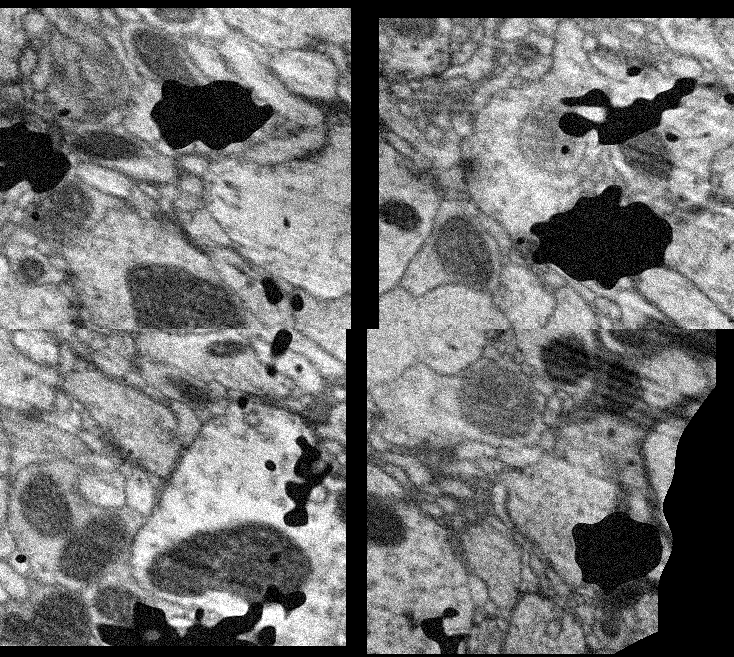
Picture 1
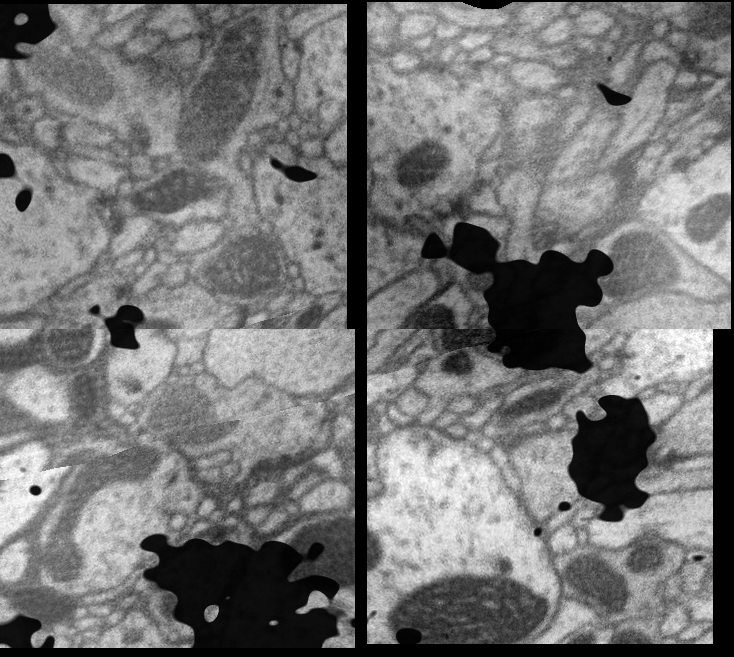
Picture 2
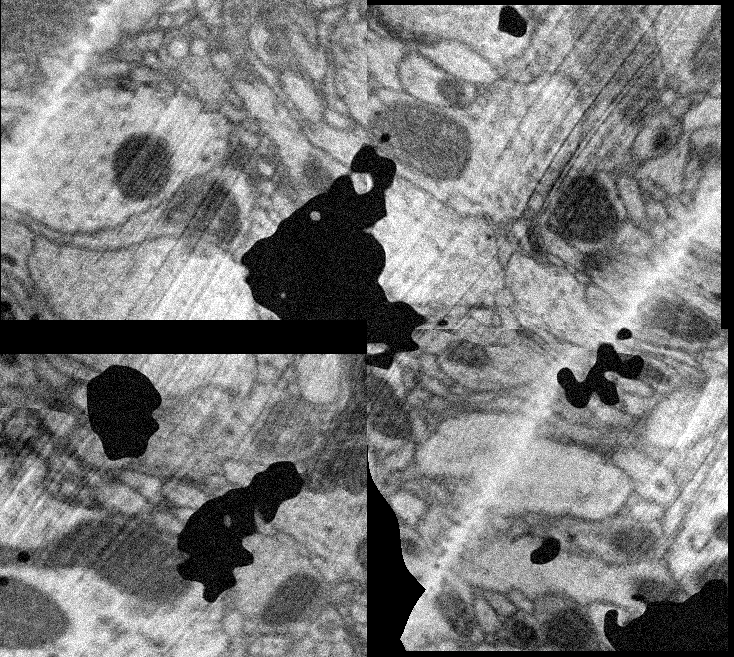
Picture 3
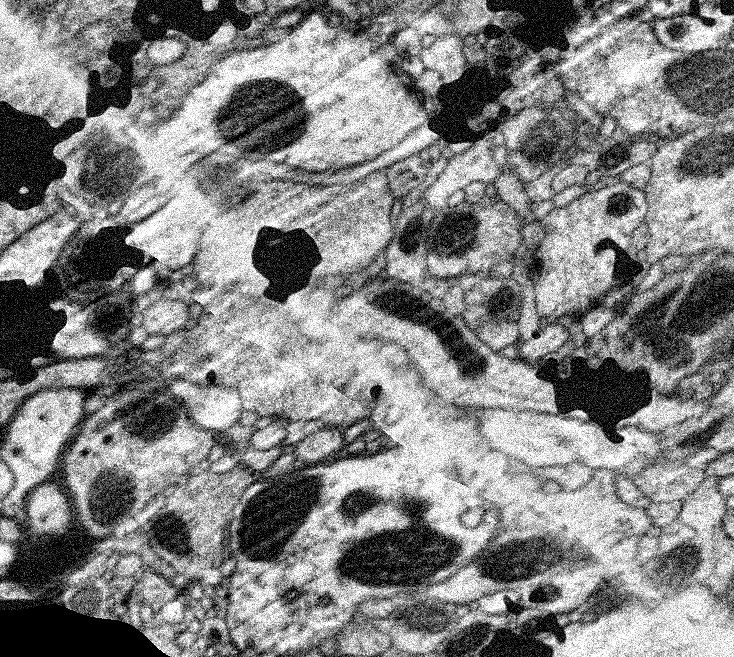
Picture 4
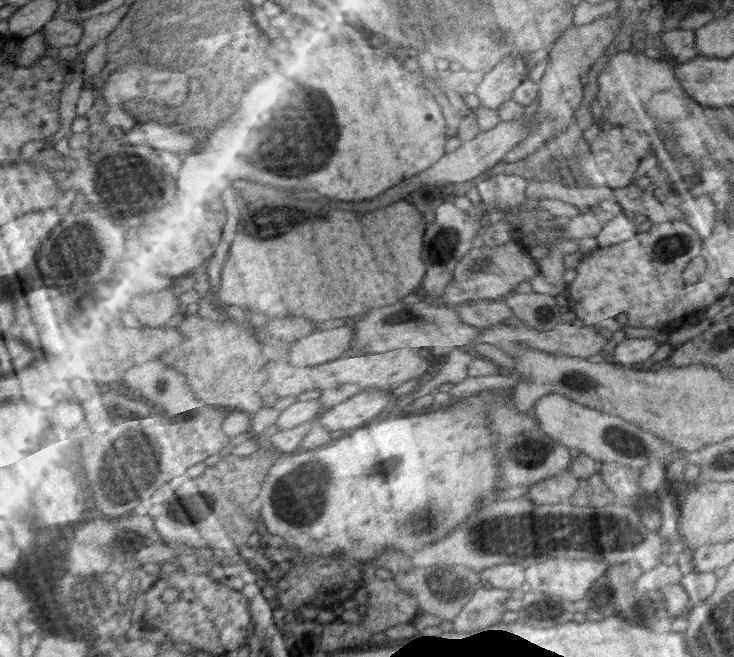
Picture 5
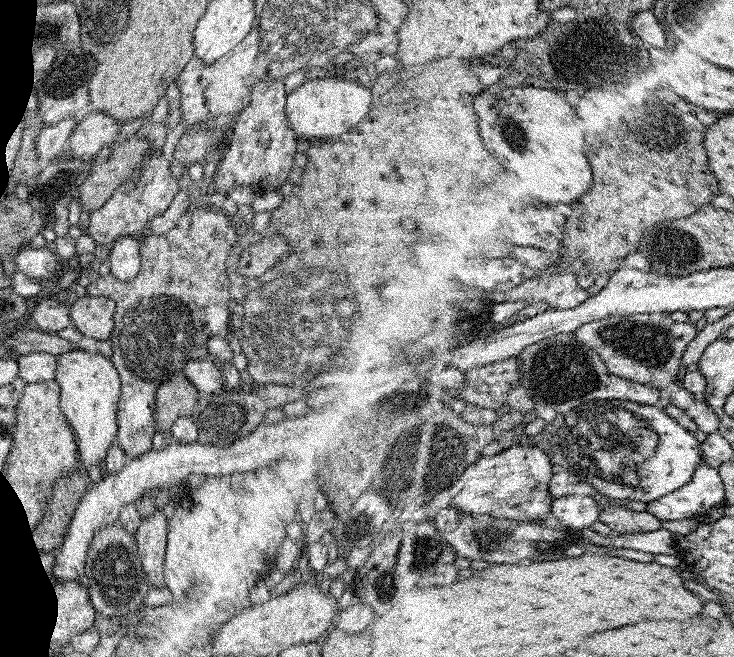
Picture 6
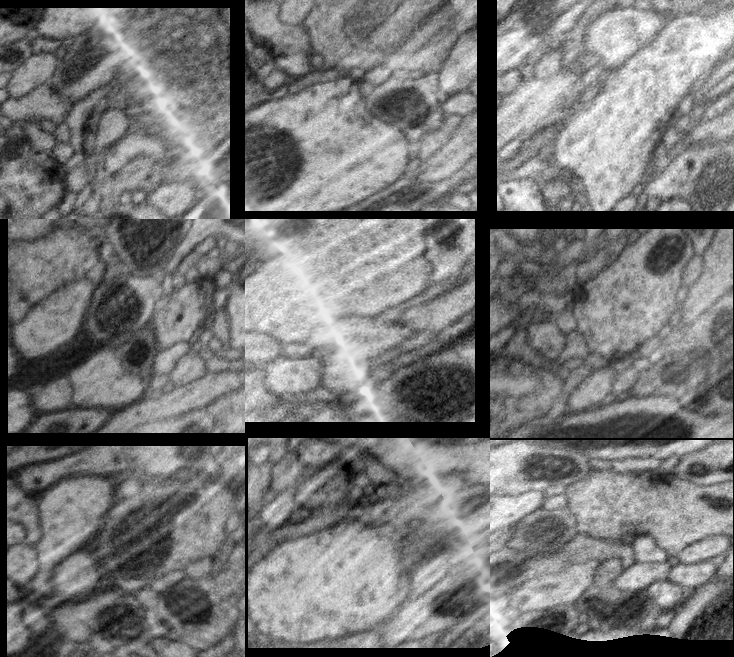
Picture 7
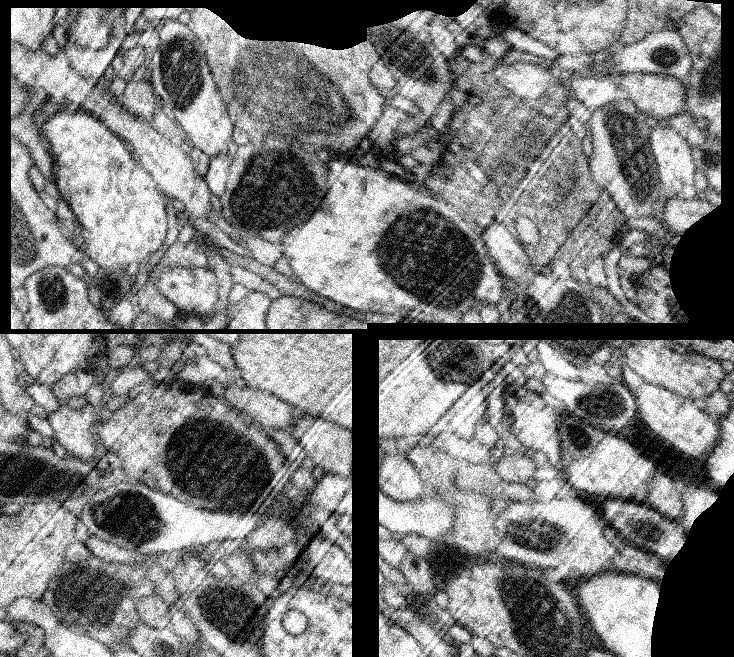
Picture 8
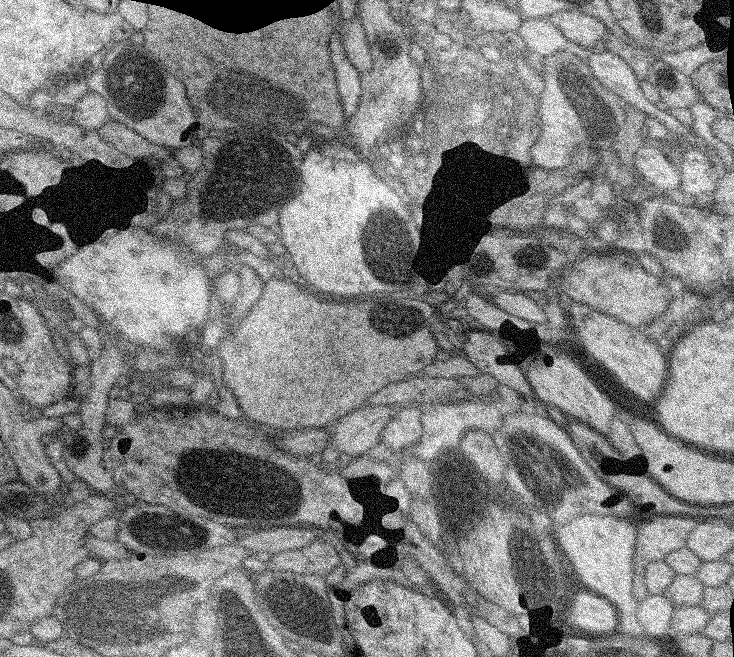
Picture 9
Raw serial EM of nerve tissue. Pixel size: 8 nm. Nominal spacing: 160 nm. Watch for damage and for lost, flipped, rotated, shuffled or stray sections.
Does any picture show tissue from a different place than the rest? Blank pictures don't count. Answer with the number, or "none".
6

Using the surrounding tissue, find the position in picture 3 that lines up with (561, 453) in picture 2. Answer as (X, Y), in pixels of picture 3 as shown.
(656, 423)

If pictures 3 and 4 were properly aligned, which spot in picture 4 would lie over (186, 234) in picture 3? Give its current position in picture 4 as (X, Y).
(234, 185)

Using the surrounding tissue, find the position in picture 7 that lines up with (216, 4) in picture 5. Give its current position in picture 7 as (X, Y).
(198, 56)

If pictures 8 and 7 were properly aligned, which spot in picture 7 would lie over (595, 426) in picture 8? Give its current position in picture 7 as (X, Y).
(130, 331)

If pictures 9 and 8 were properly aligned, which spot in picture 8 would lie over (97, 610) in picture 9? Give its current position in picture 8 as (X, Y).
(73, 597)

